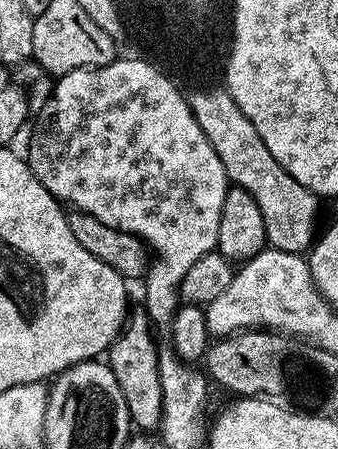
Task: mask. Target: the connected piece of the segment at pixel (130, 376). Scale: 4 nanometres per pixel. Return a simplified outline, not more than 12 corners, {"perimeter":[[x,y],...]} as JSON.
{"perimeter":[[142,307],[105,354],[131,424],[158,430],[159,351]]}

